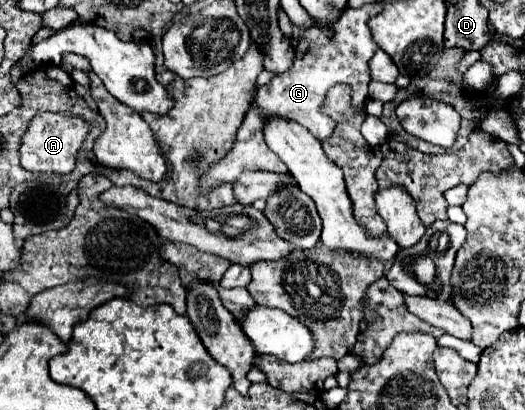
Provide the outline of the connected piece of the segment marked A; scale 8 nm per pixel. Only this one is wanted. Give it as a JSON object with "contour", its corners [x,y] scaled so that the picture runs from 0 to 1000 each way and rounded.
{"contour":[[[99,273],[69,283],[53,327],[46,327],[46,337],[42,337],[42,356],[38,356],[42,410],[61,424],[88,424],[88,429],[133,424],[145,405],[145,380],[149,380],[156,346],[171,327],[171,312],[175,307],[156,283],[99,278]]]}

